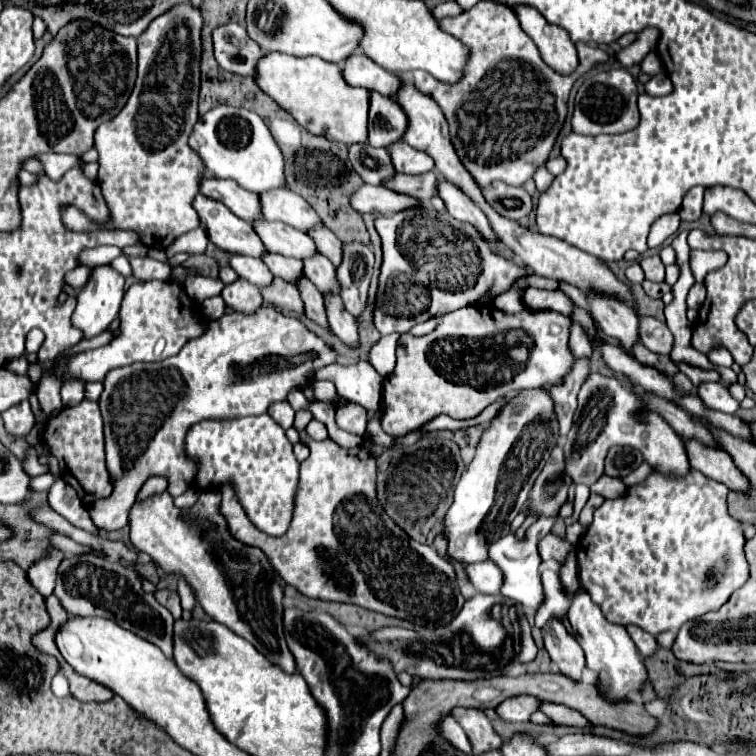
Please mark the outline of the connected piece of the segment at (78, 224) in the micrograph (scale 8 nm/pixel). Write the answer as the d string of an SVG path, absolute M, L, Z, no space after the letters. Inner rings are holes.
M65 208L63 210L63 222L71 228L71 230L91 230L95 228L79 210L75 208Z

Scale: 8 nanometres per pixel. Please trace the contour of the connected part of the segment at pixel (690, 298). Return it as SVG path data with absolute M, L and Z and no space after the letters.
M695 282L695 284L691 286L689 294L687 294L687 308L697 310L697 308L703 304L703 300L705 300L705 290L703 290L703 284Z

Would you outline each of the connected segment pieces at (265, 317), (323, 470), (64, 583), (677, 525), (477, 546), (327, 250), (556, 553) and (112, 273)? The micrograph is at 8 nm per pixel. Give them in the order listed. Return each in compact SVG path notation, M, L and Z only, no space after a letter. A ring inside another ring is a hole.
M261 306L251 316L231 312L223 314L219 320L211 320L207 330L199 338L187 342L177 356L161 362L133 362L123 368L113 368L103 380L105 388L99 398L99 408L105 422L107 468L115 484L109 498L99 498L89 506L95 526L103 530L123 528L129 522L129 510L139 488L151 476L167 478L167 492L173 498L195 486L199 464L185 452L185 436L193 424L201 420L233 420L265 414L271 404L287 400L291 390L307 386L307 374L311 370L319 370L335 360L337 354L297 318L277 312L273 306Z
M331 438L321 442L309 440L309 448L309 458L301 462L301 474L297 484L299 492L295 494L297 500L289 530L283 536L269 536L261 532L247 518L243 506L237 500L233 484L225 484L221 510L229 522L231 534L235 534L235 538L239 538L241 542L259 546L271 558L271 564L281 574L281 578L309 598L357 604L387 616L411 620L417 626L445 626L447 622L451 622L451 618L459 614L465 602L459 594L455 570L431 546L419 544L409 538L407 532L385 514L383 506L377 500L373 454L365 446L345 450Z
M93 554L63 558L57 574L57 586L53 592L69 614L99 616L115 620L119 626L135 632L139 638L159 646L165 656L173 658L173 624L175 618L163 608L155 596L141 590L141 580L133 570L119 566L113 560L103 560Z
M653 468L653 472L641 482L641 484L635 484L635 486L629 486L627 492L623 496L617 496L613 500L605 500L597 510L595 510L595 520L593 524L587 528L587 532L583 534L583 538L579 540L579 546L577 546L577 560L579 560L579 580L581 584L589 590L593 602L603 610L605 618L609 622L615 622L615 624L623 624L623 626L629 626L629 624L635 624L639 628L643 628L645 632L657 636L661 632L679 632L679 628L689 622L689 620L695 620L699 618L701 614L705 612L711 612L711 610L719 610L727 600L729 596L747 582L749 578L749 562L745 558L745 544L747 544L747 538L743 534L743 526L739 520L731 518L729 510L727 510L727 496L729 496L729 490L725 484L719 484L717 480L711 480L707 476L703 476L699 470L689 470L685 476L677 476L677 474L663 474L659 470Z
M539 386L531 390L519 390L515 396L505 400L499 414L483 430L477 444L477 452L473 460L469 462L465 474L461 476L455 488L455 500L445 516L445 532L449 536L449 554L455 560L463 564L487 560L487 542L495 542L503 534L509 534L509 526L513 518L521 512L521 508L525 506L527 494L533 488L533 482L537 480L541 468L545 466L551 450L555 448L557 438L559 438L559 420L555 414L555 402L547 388Z
M317 226L315 230L311 230L309 236L315 238L315 244L319 246L319 252L323 256L327 256L333 262L333 266L339 266L341 256L343 256L343 244L325 226Z
M547 534L541 542L539 542L539 554L541 560L551 560L555 558L557 562L565 562L565 556L571 552L573 544L567 540L557 538L555 534Z
M97 266L85 288L77 294L77 308L71 316L75 328L83 332L83 338L93 338L109 328L117 318L123 300L125 278L111 266Z

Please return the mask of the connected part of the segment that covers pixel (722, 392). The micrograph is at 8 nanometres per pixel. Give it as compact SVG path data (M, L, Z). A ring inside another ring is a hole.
M703 382L699 384L697 394L707 404L707 408L727 412L727 414L735 414L739 410L739 402L731 398L729 390L721 382Z

